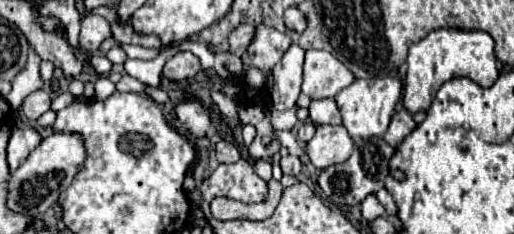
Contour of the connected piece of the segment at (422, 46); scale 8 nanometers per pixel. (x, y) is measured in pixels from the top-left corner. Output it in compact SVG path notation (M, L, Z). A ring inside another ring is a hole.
M440 28L432 30L426 38L410 46L408 52L408 74L404 84L404 106L412 114L418 110L428 110L436 90L454 76L468 76L482 88L490 88L498 80L494 40L482 30L460 30L460 28Z

